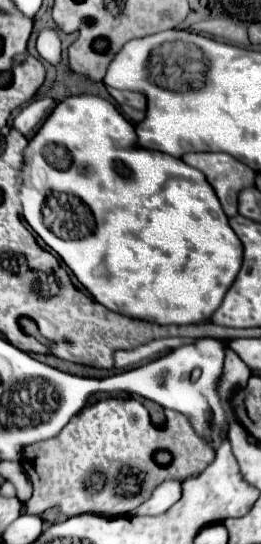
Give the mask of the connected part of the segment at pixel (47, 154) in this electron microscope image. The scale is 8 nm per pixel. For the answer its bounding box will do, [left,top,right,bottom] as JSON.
[19,93,243,325]

